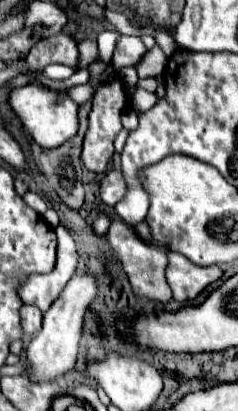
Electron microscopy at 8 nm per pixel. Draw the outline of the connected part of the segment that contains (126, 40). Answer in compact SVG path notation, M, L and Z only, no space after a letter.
M120 36L114 48L114 68L120 70L124 66L136 66L144 52L146 48L138 36Z

